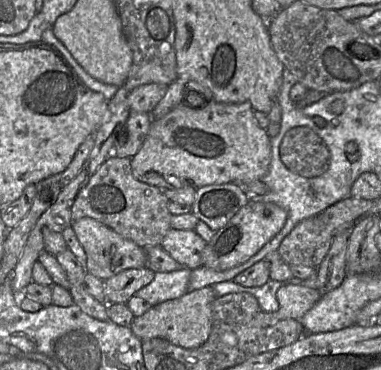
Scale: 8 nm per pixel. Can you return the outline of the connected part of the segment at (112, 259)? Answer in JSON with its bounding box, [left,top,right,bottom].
[72,217,146,281]

